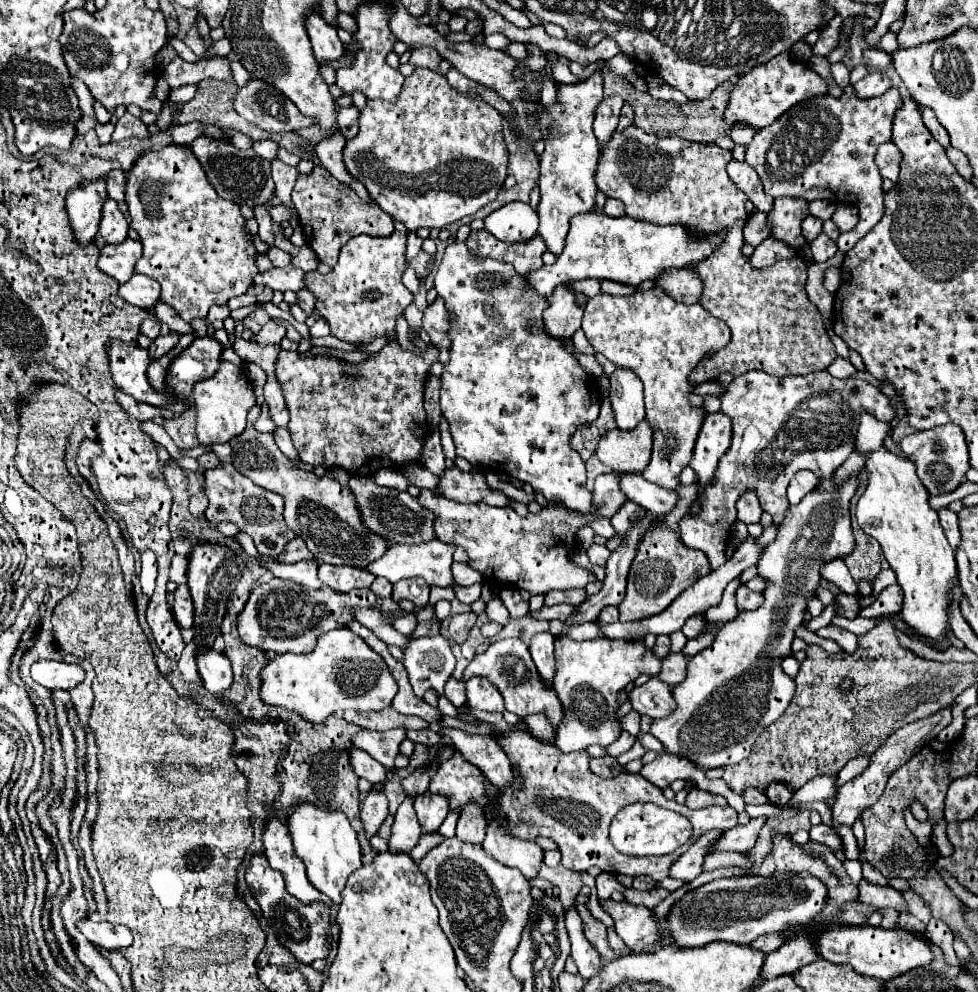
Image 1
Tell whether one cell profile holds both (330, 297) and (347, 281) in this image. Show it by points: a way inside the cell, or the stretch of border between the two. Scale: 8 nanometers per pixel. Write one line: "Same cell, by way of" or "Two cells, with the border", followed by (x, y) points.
Same cell, by way of (352, 291)

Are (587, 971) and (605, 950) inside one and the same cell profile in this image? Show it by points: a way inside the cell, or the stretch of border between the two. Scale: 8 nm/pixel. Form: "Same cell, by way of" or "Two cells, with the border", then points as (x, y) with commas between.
Two cells, with the border (576, 904), (583, 920), (584, 934), (601, 954), (604, 964)

